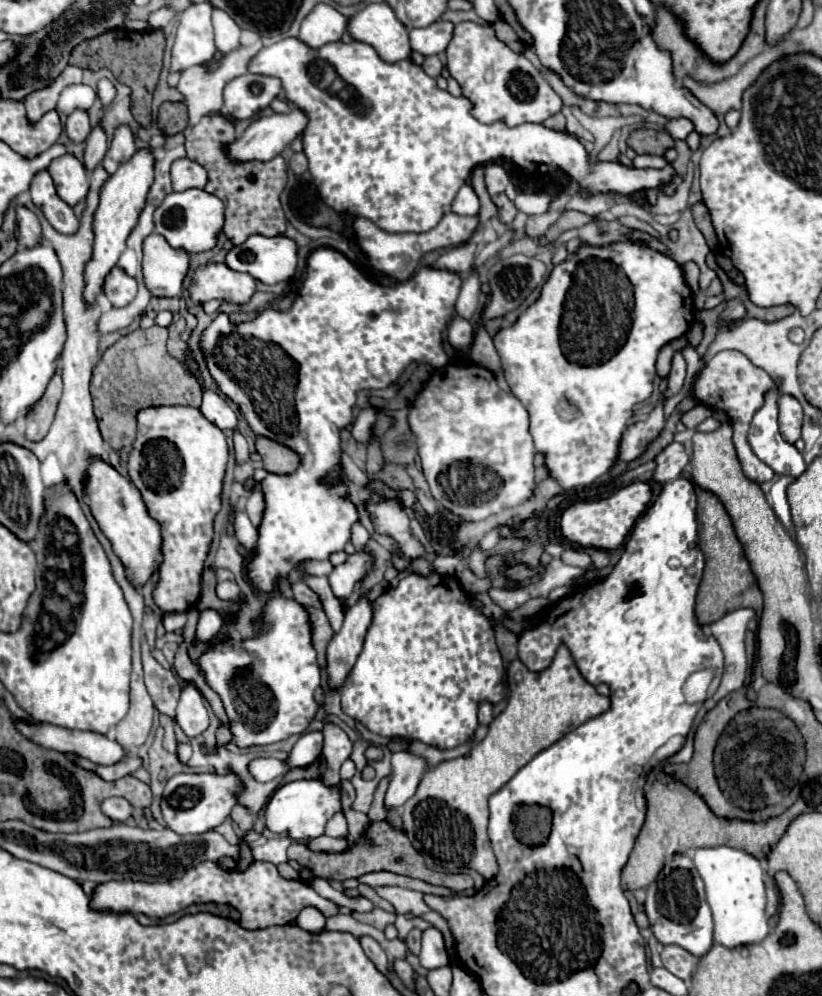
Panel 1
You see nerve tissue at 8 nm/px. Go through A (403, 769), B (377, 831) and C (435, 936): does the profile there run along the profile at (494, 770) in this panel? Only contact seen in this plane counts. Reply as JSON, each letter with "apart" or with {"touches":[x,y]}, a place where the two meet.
{"A":{"touches":[416,788]},"B":{"touches":[421,855]},"C":"apart"}

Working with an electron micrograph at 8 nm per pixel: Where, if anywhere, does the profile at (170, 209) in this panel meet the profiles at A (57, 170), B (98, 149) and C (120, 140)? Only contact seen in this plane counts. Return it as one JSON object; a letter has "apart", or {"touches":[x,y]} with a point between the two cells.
{"A":"apart","B":"apart","C":"apart"}

